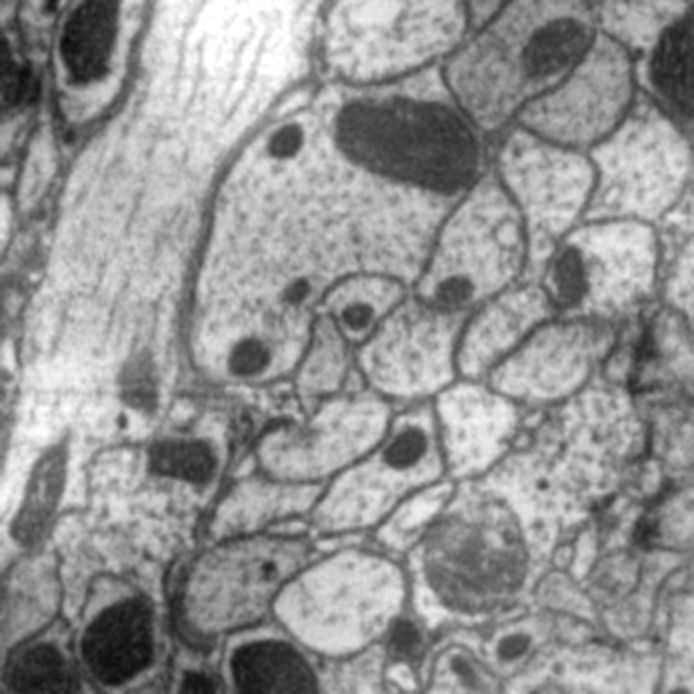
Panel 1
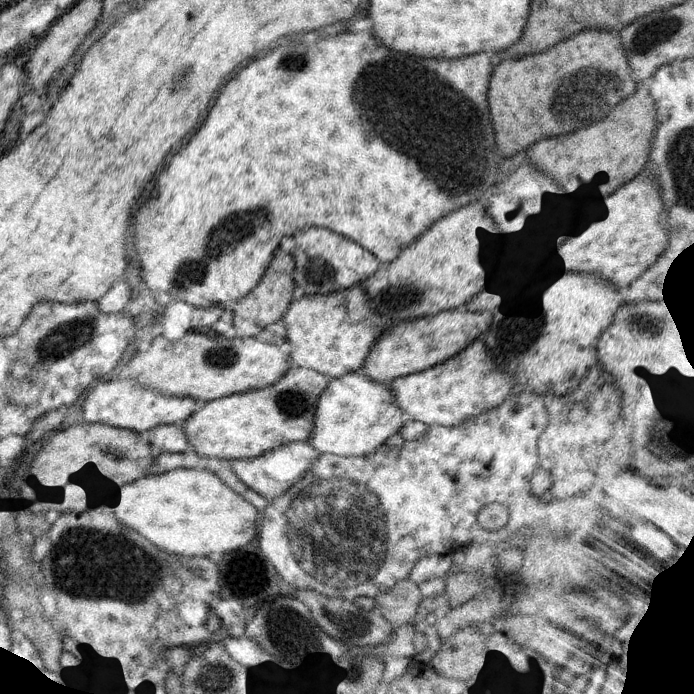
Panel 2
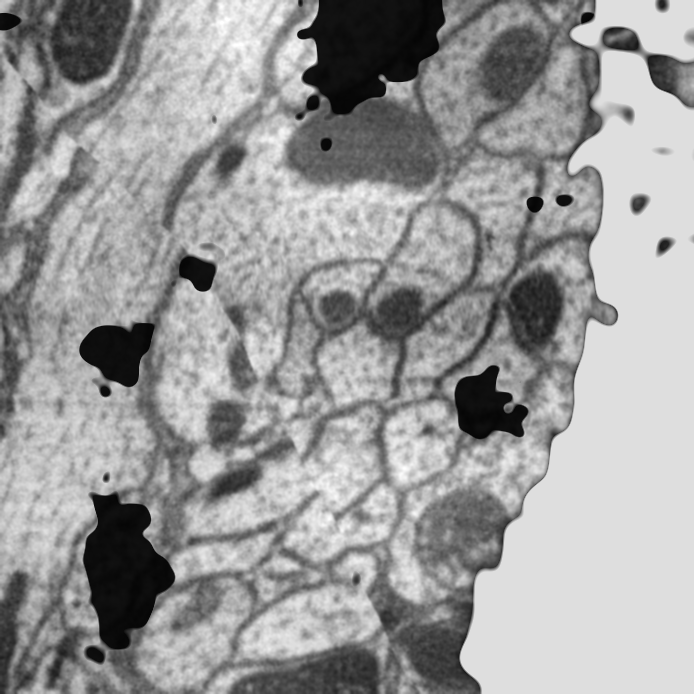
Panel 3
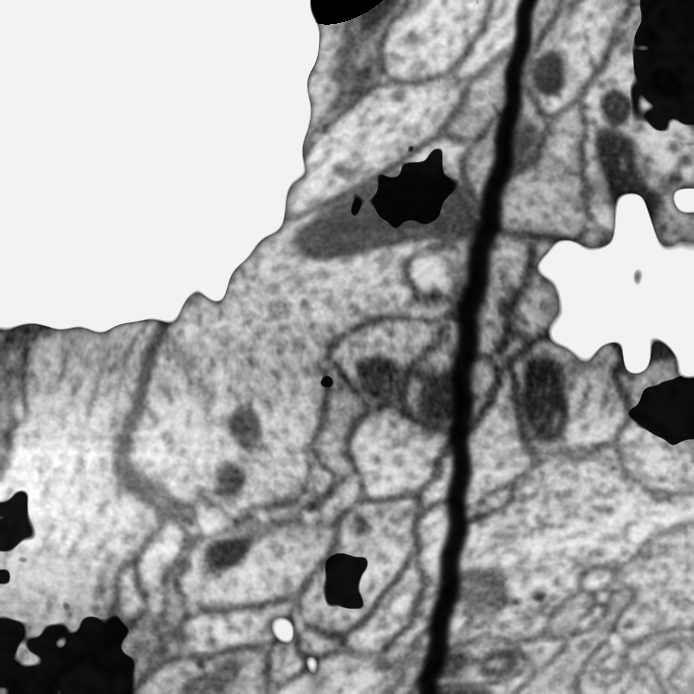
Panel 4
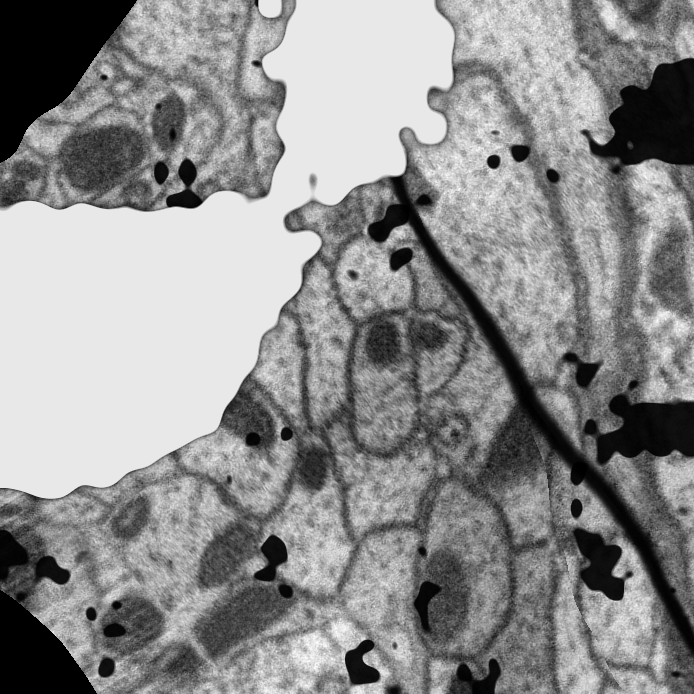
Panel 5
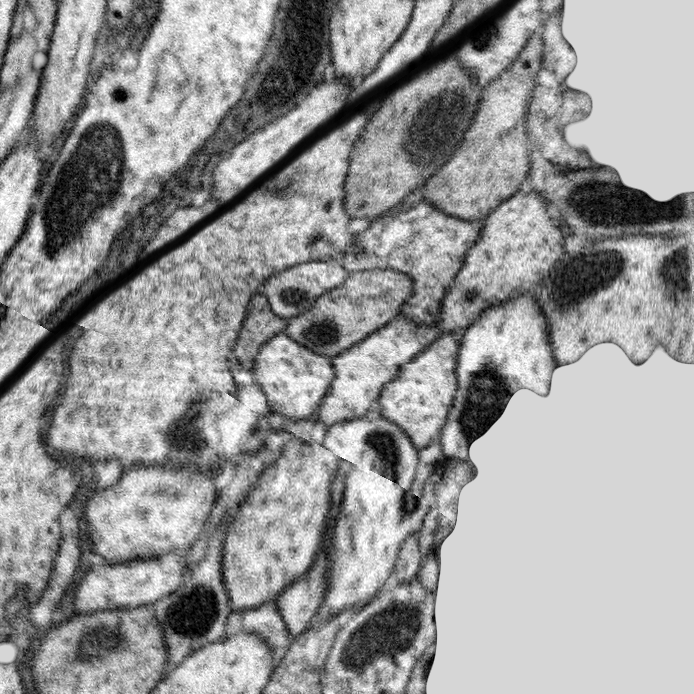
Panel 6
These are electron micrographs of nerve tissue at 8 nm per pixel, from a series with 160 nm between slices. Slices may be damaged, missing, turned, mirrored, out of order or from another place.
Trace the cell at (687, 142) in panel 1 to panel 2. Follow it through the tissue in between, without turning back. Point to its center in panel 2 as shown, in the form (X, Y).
(618, 237)

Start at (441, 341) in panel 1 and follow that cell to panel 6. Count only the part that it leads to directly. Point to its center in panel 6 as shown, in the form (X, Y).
(293, 374)

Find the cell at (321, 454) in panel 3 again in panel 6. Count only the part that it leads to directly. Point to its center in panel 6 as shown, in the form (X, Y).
(285, 526)

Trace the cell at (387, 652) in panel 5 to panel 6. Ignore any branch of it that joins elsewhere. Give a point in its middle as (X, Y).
(491, 168)

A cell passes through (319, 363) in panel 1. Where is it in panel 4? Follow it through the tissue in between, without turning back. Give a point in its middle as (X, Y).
(345, 405)

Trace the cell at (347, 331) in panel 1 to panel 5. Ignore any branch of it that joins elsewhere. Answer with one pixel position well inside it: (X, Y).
(438, 341)

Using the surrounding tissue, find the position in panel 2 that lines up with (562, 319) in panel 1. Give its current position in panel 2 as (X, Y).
(515, 346)

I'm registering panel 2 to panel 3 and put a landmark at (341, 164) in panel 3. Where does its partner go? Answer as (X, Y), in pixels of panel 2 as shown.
(375, 130)

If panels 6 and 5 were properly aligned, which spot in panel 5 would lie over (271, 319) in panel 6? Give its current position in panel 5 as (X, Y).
(434, 301)

